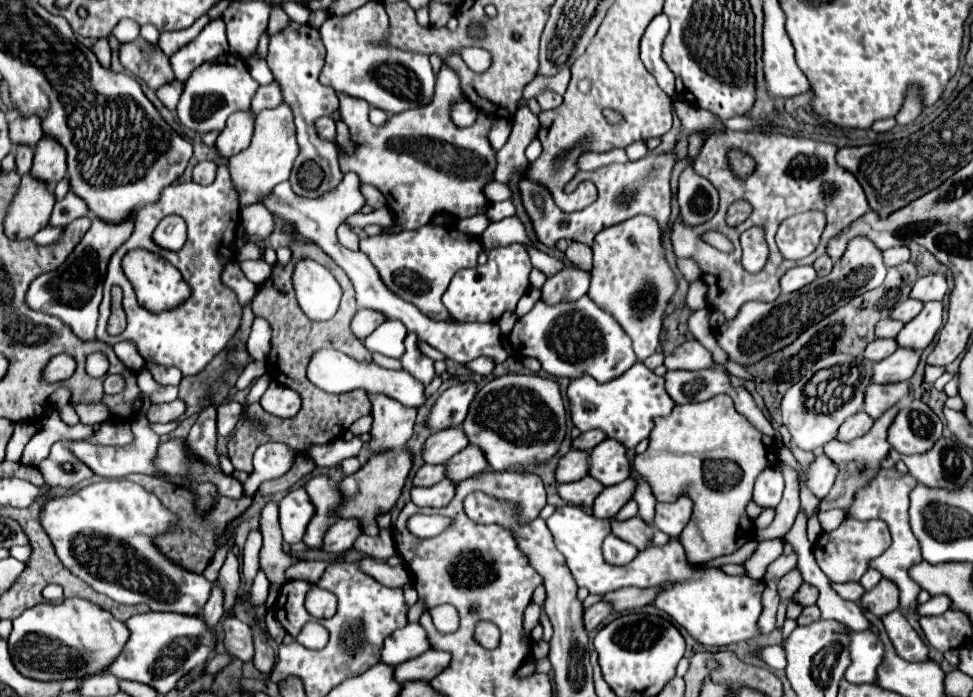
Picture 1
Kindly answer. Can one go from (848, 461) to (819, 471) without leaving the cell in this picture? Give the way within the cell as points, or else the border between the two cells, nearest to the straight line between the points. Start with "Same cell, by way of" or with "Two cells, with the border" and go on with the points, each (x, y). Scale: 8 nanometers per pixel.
Two cells, with the border (821, 501), (828, 495), (840, 473), (838, 464), (825, 453)

